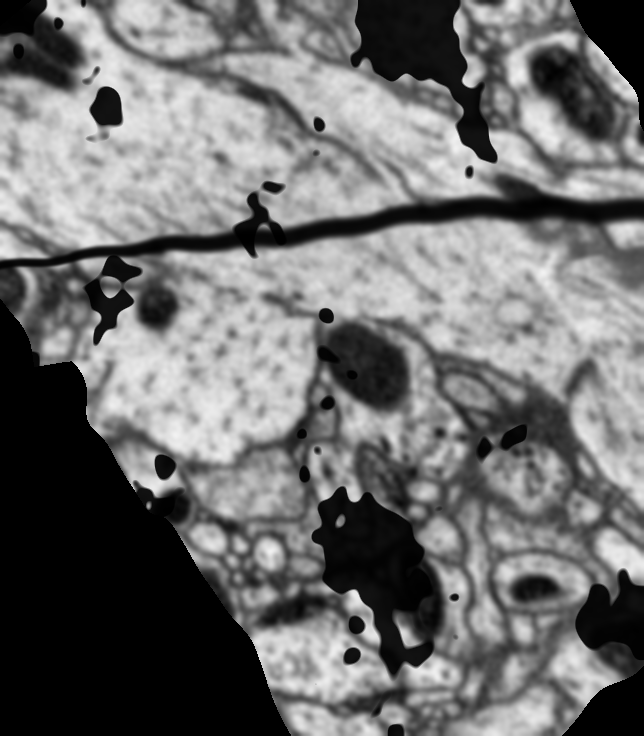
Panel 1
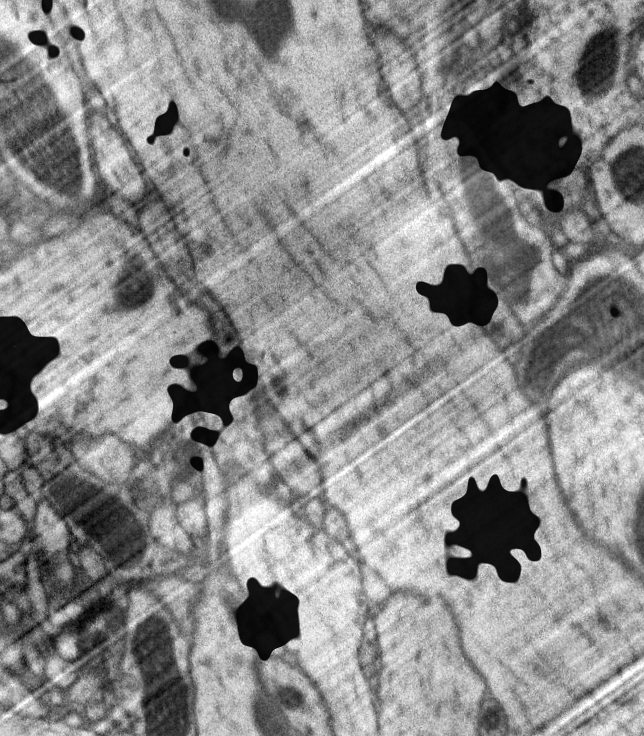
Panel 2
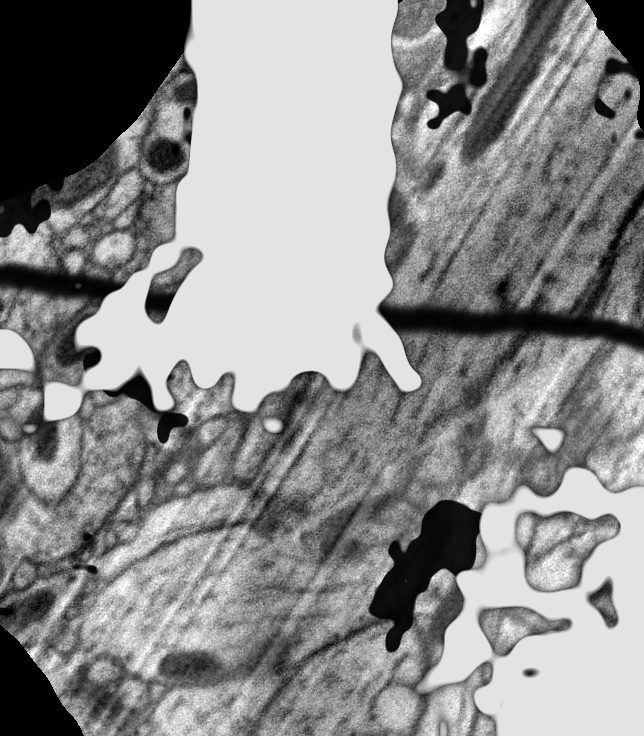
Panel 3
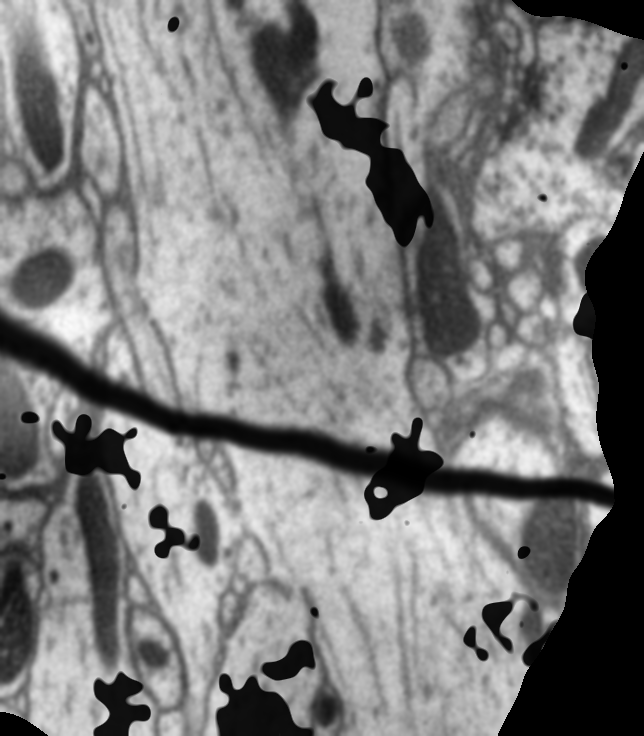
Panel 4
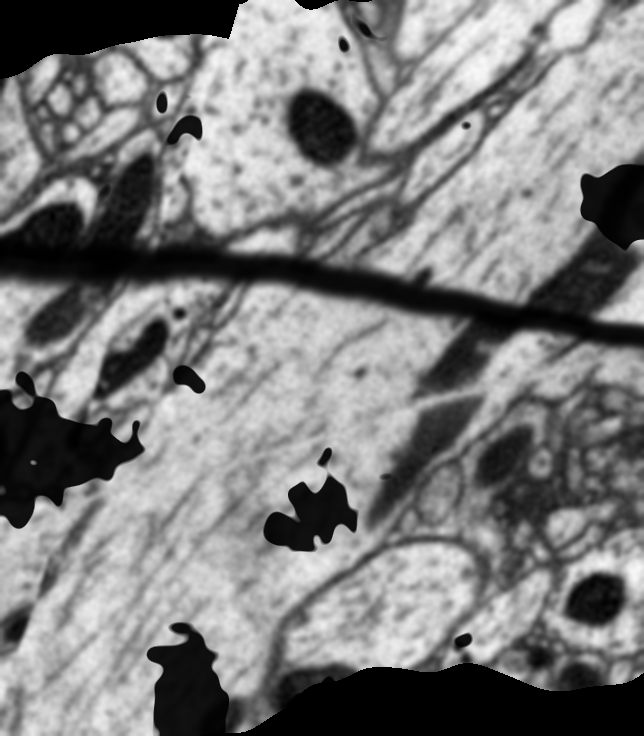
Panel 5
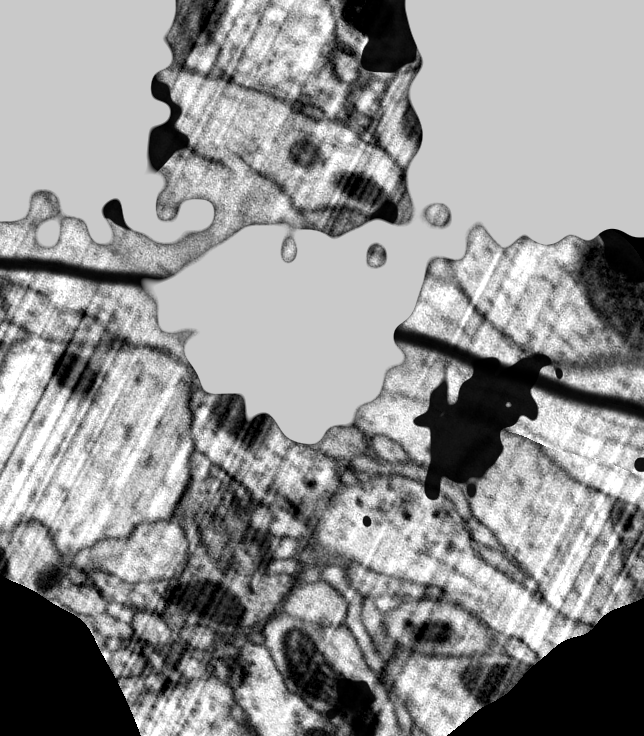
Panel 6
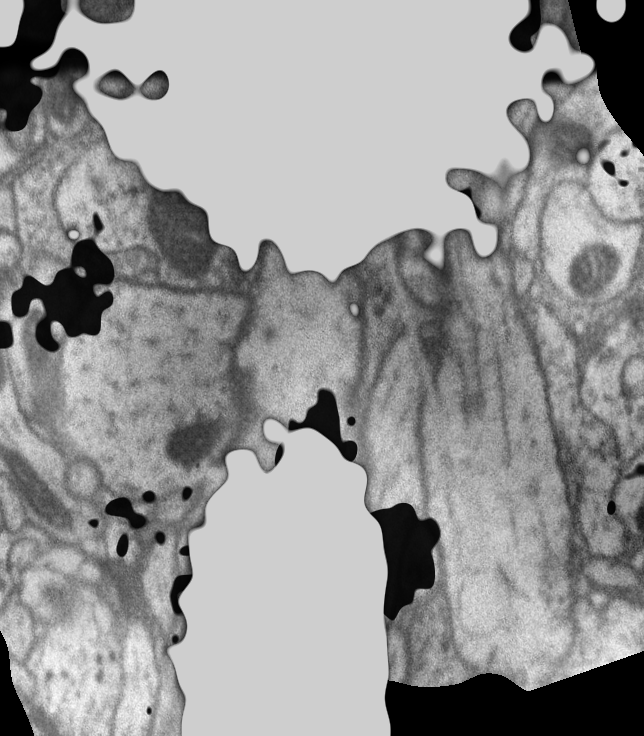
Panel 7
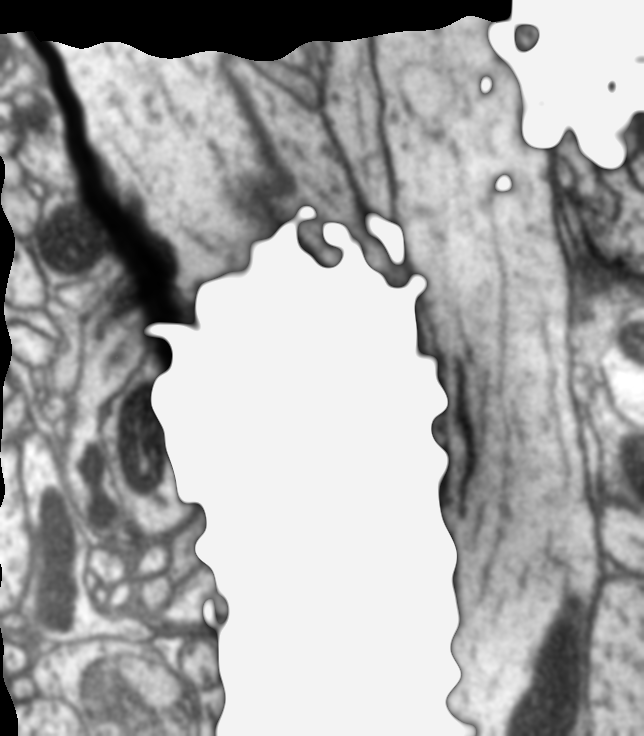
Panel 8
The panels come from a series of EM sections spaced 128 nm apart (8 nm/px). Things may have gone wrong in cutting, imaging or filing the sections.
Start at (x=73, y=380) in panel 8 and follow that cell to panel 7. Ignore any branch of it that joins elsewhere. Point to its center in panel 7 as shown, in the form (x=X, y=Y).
(x=14, y=516)

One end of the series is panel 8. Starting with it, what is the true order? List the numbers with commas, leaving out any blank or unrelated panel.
8, 7, 3, 1, 6, 2, 4, 5

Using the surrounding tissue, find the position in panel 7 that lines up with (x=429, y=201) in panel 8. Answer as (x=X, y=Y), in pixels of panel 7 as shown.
(x=448, y=499)

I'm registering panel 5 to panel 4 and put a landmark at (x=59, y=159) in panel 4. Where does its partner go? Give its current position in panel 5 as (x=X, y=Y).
(x=430, y=110)

